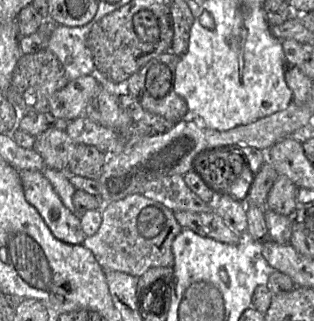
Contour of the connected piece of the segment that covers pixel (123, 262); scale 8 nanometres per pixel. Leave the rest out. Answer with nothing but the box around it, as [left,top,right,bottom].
[82,194,183,278]

